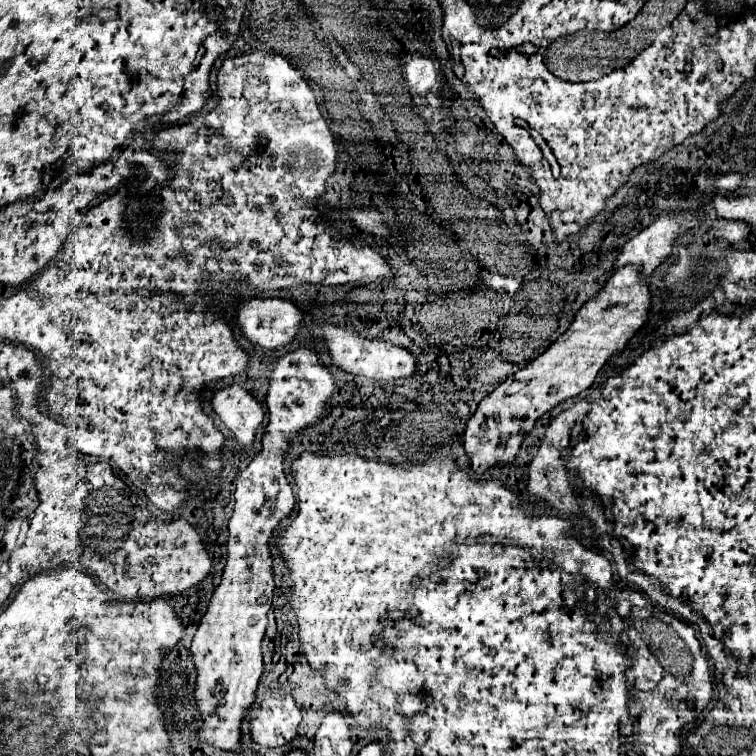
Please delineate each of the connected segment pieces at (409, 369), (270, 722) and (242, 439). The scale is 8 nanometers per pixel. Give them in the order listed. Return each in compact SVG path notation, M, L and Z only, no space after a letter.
M324 324L322 330L324 330L324 338L328 342L328 350L332 354L332 364L338 366L340 370L364 374L364 376L376 378L376 380L402 378L402 376L410 376L414 372L414 356L392 342L362 338L354 332L346 332L346 330L330 326L330 324Z
M284 688L266 690L256 716L250 720L250 734L262 746L282 746L296 736L300 720L302 716L292 694Z
M238 384L224 386L212 394L212 412L232 430L242 446L250 446L254 432L264 420L264 412L256 398Z

